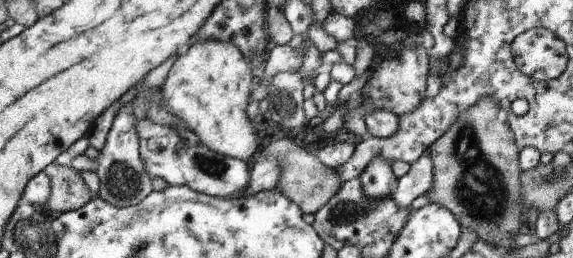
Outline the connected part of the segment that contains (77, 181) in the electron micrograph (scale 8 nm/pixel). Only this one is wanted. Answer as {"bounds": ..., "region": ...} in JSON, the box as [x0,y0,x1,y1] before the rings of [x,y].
{"bounds":[44,165,94,215],"region":[[[60,165],[51,178],[51,195],[44,210],[50,215],[57,215],[79,209],[92,198],[94,194],[82,174],[73,167]]]}

